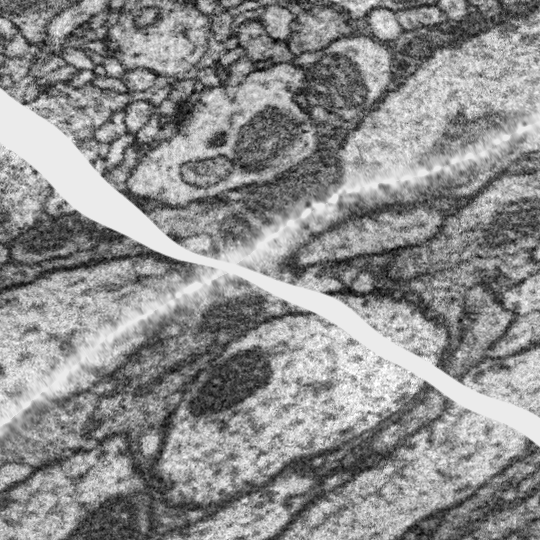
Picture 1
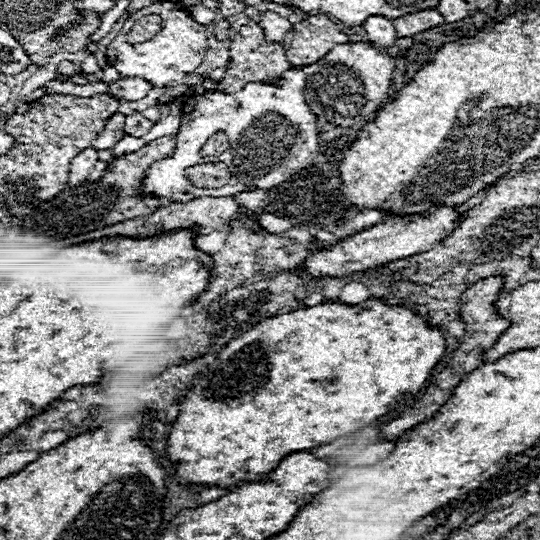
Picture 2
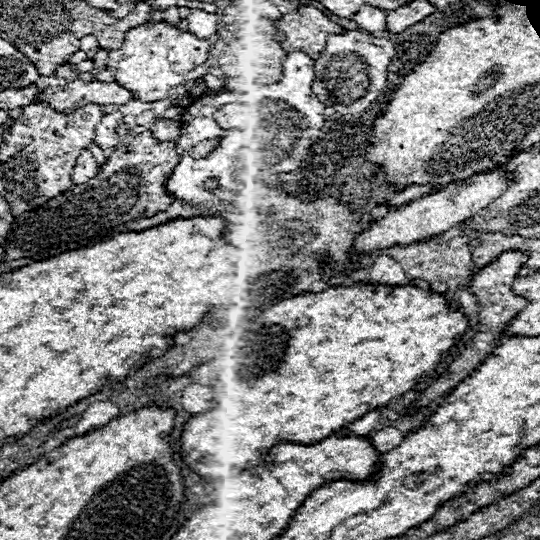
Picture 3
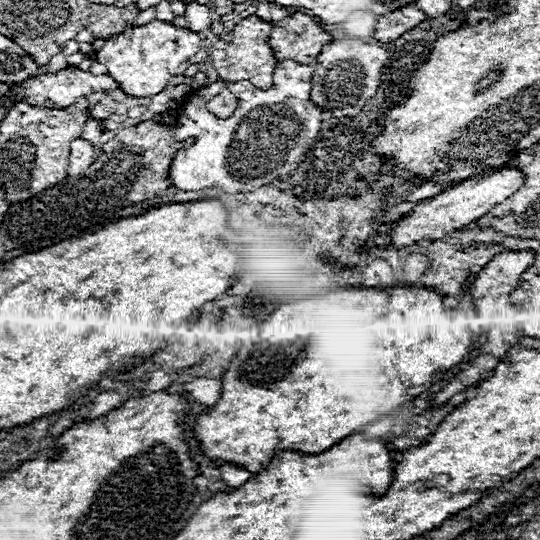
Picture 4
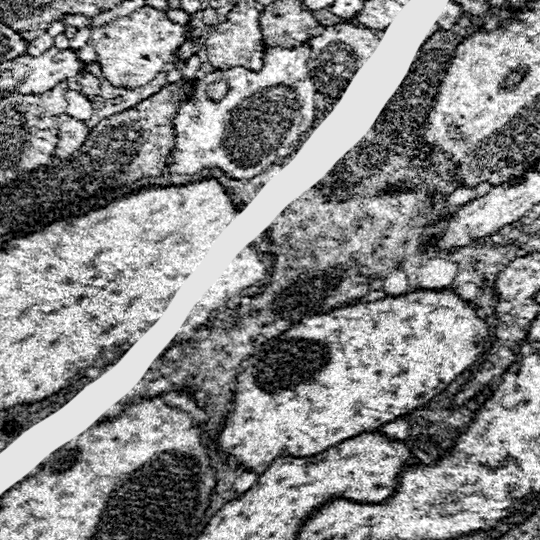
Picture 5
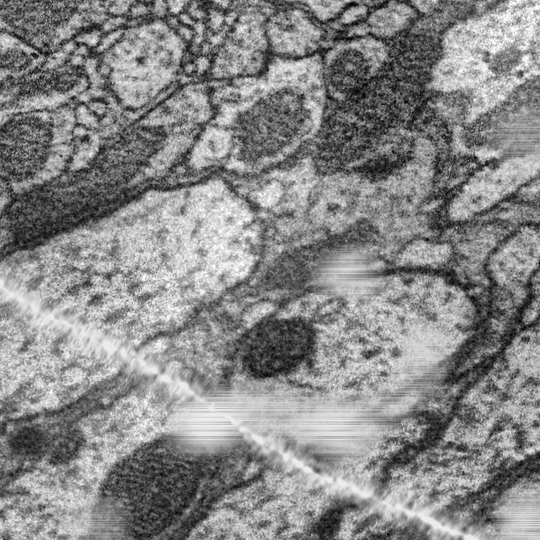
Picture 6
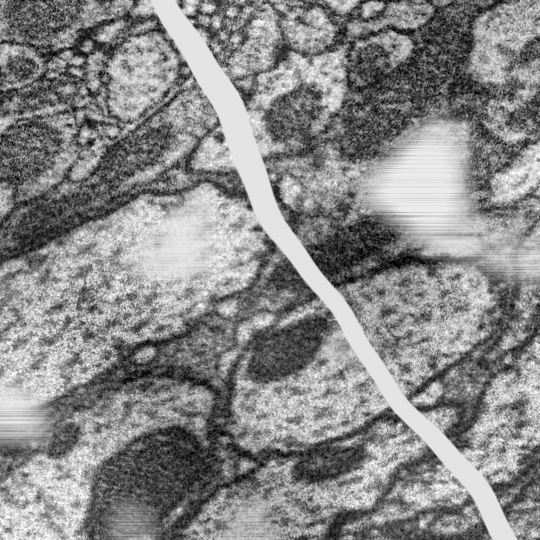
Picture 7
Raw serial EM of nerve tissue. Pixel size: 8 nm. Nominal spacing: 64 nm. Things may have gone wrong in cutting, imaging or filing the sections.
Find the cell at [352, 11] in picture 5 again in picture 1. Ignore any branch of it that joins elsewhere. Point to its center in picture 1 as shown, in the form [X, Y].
[383, 23]

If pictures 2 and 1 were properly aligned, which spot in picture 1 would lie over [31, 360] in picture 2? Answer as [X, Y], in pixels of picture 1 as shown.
[14, 380]

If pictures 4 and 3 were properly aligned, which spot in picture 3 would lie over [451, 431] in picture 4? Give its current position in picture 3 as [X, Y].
[445, 423]

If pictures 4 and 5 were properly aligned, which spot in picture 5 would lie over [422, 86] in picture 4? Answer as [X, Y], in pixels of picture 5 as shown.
[439, 97]

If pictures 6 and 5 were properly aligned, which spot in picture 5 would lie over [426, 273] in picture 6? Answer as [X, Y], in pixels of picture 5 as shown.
[442, 287]

